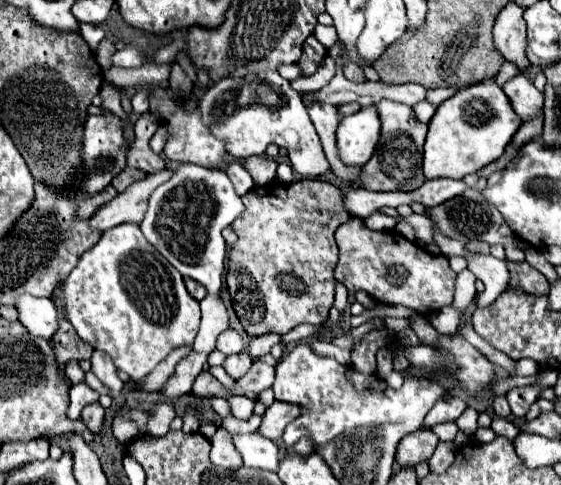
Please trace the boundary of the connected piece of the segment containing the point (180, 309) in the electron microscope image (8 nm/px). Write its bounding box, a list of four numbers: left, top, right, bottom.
[57,225,199,381]

